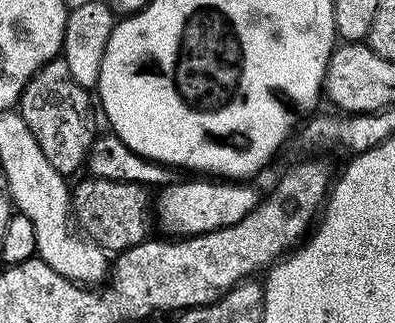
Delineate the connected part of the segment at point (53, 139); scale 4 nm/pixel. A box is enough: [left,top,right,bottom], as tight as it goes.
[17,57,97,177]

